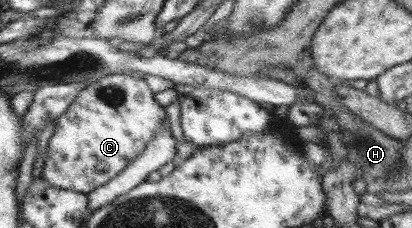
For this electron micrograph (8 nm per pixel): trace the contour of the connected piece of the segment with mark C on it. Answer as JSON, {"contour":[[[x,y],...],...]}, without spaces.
{"contour":[[[131,73],[104,76],[80,91],[68,109],[54,120],[54,133],[49,139],[41,177],[54,187],[87,195],[132,164],[155,138],[165,117],[164,107],[154,100],[154,94],[143,79],[132,77]]]}

